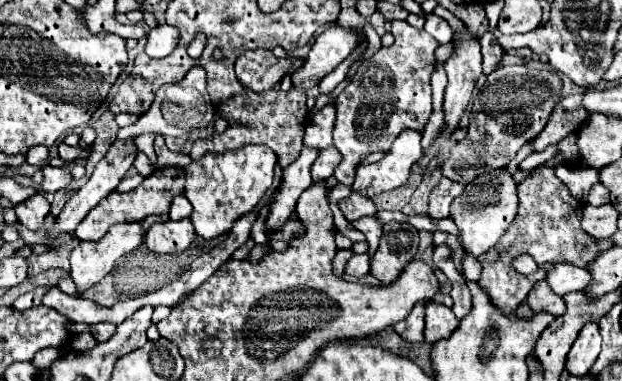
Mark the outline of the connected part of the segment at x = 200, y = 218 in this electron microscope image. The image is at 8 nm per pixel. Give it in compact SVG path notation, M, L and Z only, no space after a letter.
M247 144L239 150L225 150L223 154L207 152L203 158L193 160L185 170L189 172L189 190L185 198L193 204L191 222L195 232L205 238L217 238L223 232L229 232L233 222L243 214L251 212L273 182L273 168L277 156L265 144Z

